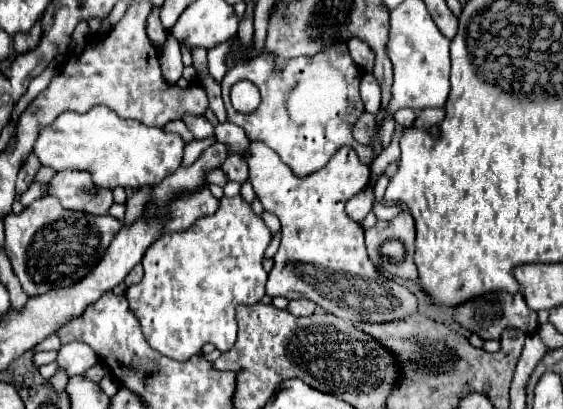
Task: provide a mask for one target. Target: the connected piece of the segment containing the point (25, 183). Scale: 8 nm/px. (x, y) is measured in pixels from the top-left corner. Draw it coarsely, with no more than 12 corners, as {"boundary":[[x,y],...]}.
{"boundary":[[28,154],[20,166],[16,192],[26,192],[42,164]]}

